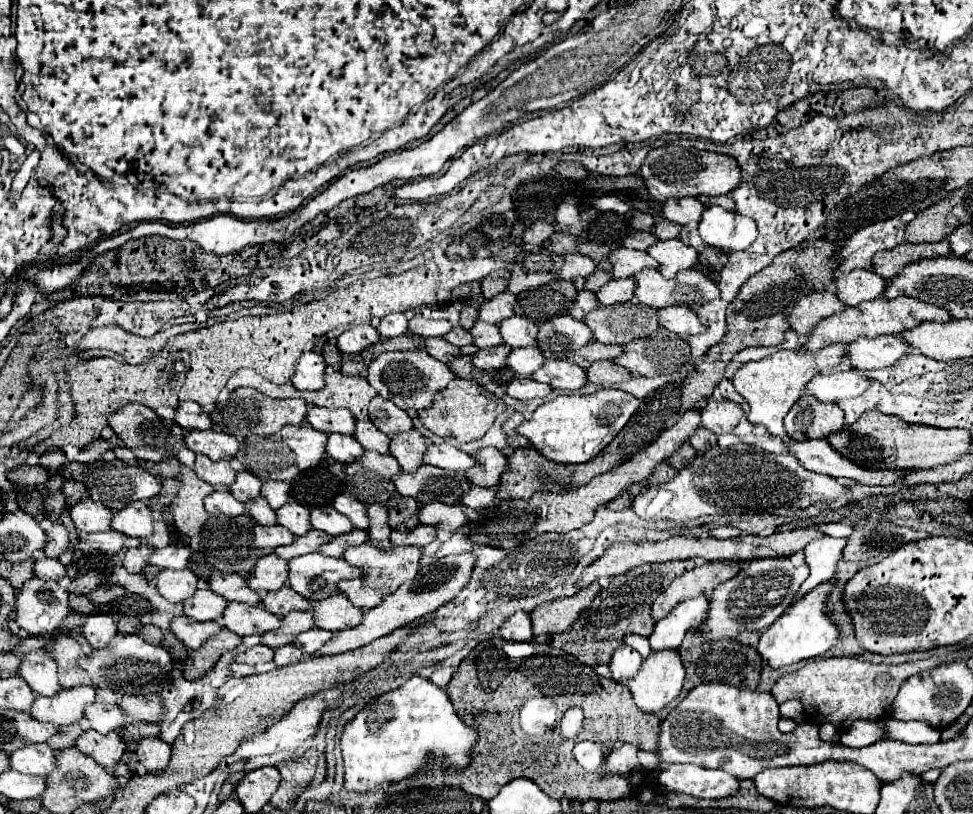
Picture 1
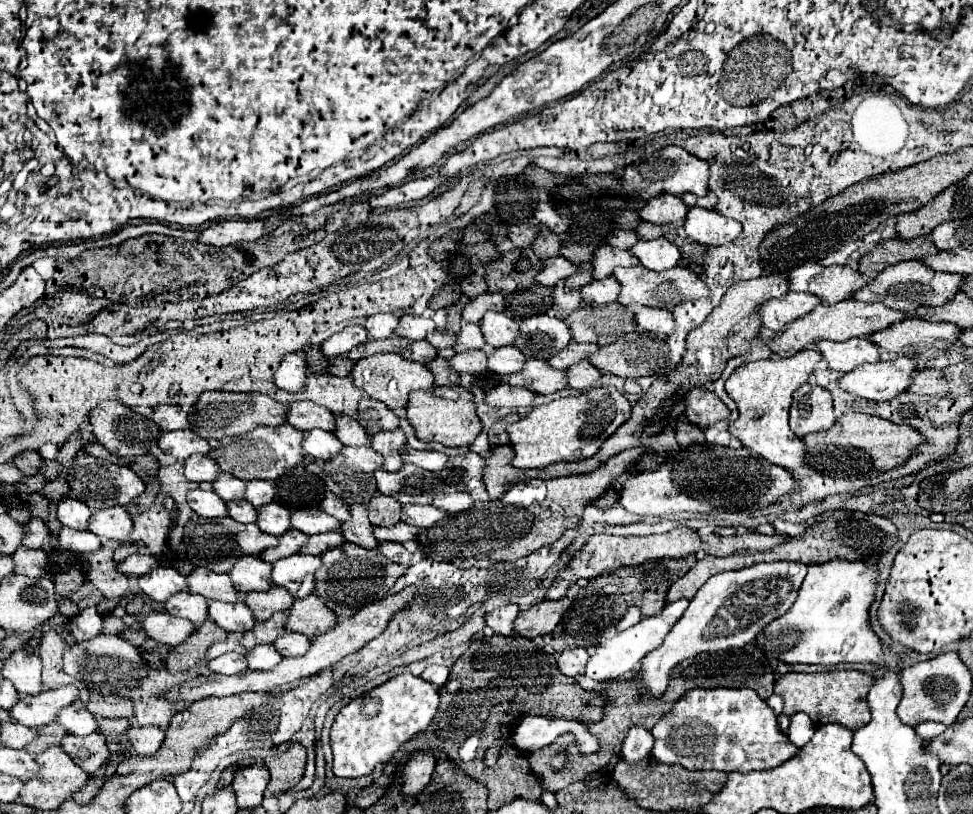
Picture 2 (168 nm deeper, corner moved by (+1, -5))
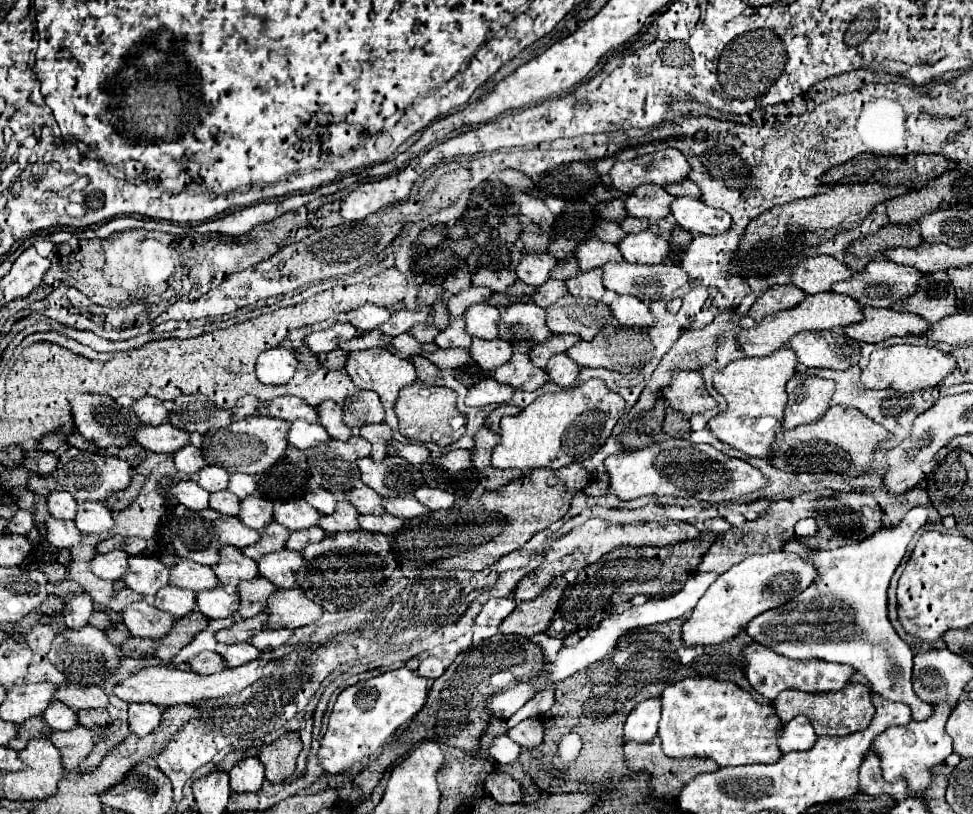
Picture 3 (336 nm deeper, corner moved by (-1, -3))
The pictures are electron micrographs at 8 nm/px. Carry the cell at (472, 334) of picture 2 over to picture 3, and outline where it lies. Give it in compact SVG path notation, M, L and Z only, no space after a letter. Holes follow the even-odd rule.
M455 318L451 320L451 324L435 338L435 344L439 348L469 348L471 344L471 336L465 332L465 320L463 318Z

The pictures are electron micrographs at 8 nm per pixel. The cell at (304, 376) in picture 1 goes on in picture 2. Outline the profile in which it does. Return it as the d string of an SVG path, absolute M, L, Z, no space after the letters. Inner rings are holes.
M301 352L287 354L287 356L283 356L283 362L279 364L279 370L275 372L273 382L281 390L287 390L287 392L303 390L305 370L307 370L307 364L305 364L305 356Z

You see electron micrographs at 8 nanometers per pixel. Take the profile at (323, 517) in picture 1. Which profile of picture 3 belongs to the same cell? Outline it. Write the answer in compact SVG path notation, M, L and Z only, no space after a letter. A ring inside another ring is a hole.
M289 500L289 502L277 502L273 510L275 522L289 530L303 530L311 526L319 526L321 512L317 512L311 504L305 500Z

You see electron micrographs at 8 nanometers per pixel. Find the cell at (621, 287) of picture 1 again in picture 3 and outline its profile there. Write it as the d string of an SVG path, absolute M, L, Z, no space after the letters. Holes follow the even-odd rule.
M597 268L593 272L581 272L575 278L569 278L567 282L567 290L569 294L577 296L577 298L593 298L593 300L601 300L605 294L605 286L603 286L603 270Z

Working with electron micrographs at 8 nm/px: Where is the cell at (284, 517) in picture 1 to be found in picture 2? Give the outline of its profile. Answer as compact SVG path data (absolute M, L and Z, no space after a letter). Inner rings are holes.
M269 502L267 506L261 506L257 510L257 514L259 514L259 518L257 518L255 524L259 526L259 530L263 530L267 534L279 536L279 534L285 534L291 526L289 524L291 512L285 506L277 504L277 502Z

